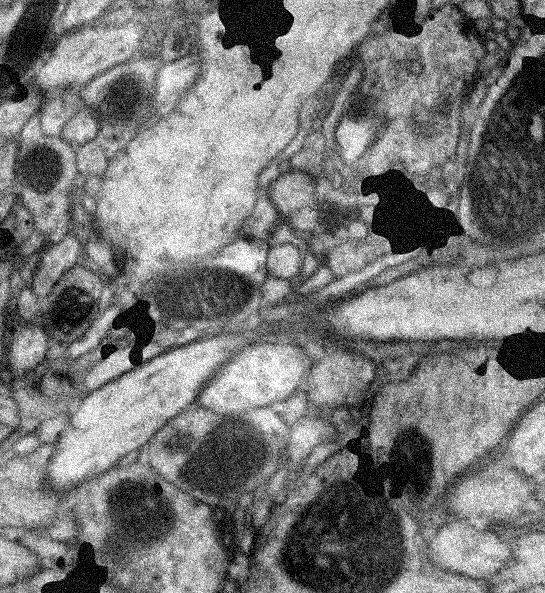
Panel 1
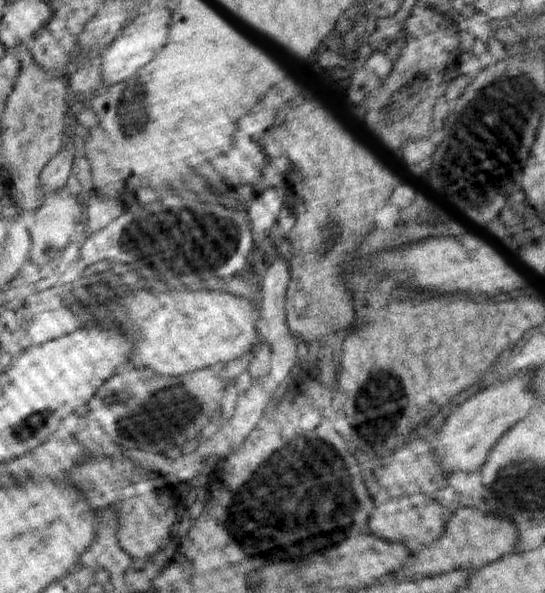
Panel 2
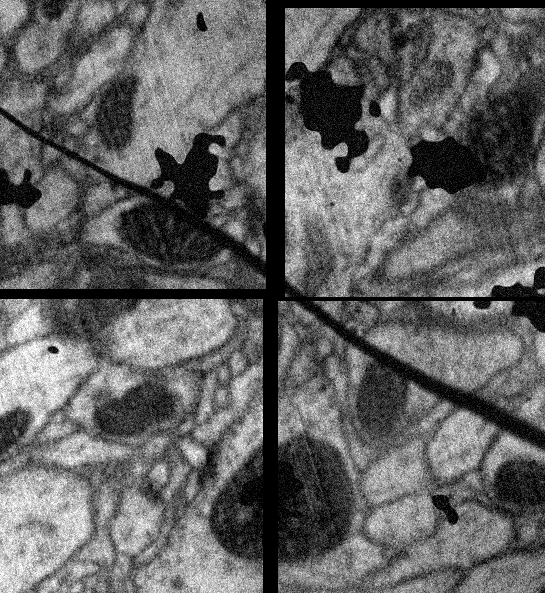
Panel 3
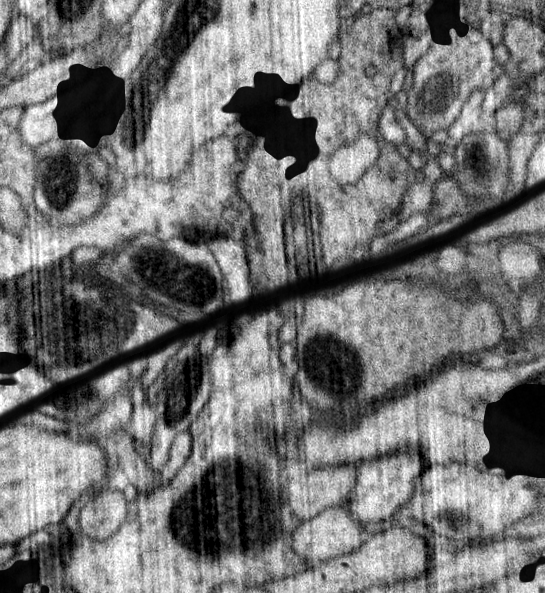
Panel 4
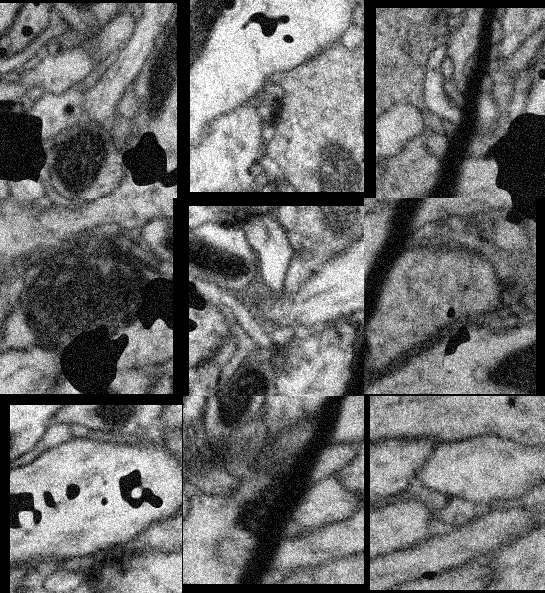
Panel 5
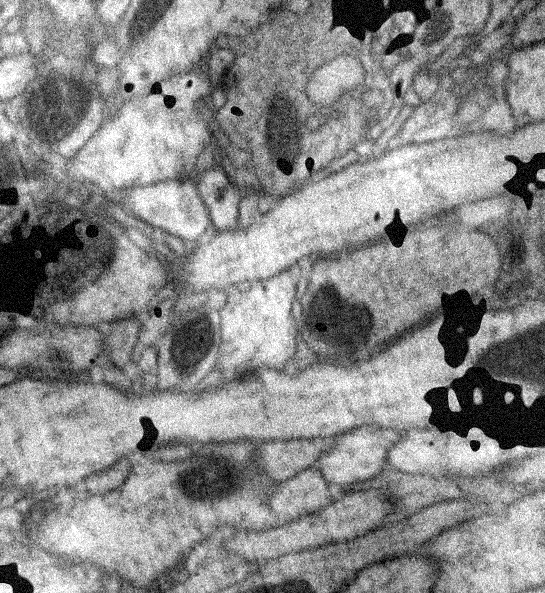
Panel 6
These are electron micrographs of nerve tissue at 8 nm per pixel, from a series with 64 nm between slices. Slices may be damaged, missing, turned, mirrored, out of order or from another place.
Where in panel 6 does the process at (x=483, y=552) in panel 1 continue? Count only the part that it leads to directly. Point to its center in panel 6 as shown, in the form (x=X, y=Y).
(x=309, y=493)

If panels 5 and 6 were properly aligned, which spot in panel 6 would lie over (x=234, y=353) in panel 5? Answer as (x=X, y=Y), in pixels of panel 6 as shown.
(x=186, y=308)

